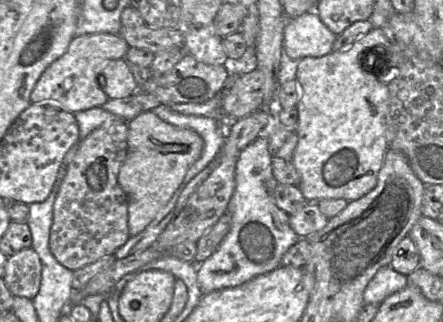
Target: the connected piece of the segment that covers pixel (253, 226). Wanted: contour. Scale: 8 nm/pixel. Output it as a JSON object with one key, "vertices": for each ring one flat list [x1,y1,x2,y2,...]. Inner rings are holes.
{"vertices":[[265,132,248,144,238,155,235,172,235,190,228,204,227,213,231,227,219,248,197,267,197,280,202,294,239,286,256,276,268,273,281,266,283,255,298,242,300,236,290,227,289,214,275,203,274,192,278,184,272,173,272,156,268,150]]}

